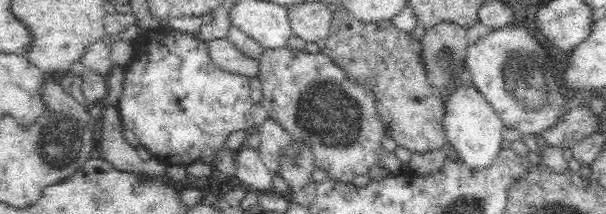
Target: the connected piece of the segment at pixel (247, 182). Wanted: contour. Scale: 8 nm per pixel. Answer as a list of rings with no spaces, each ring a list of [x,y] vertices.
[[[243,144],[234,152],[236,161],[236,177],[252,192],[268,193],[274,191],[271,173],[264,166],[259,152],[249,145]]]

